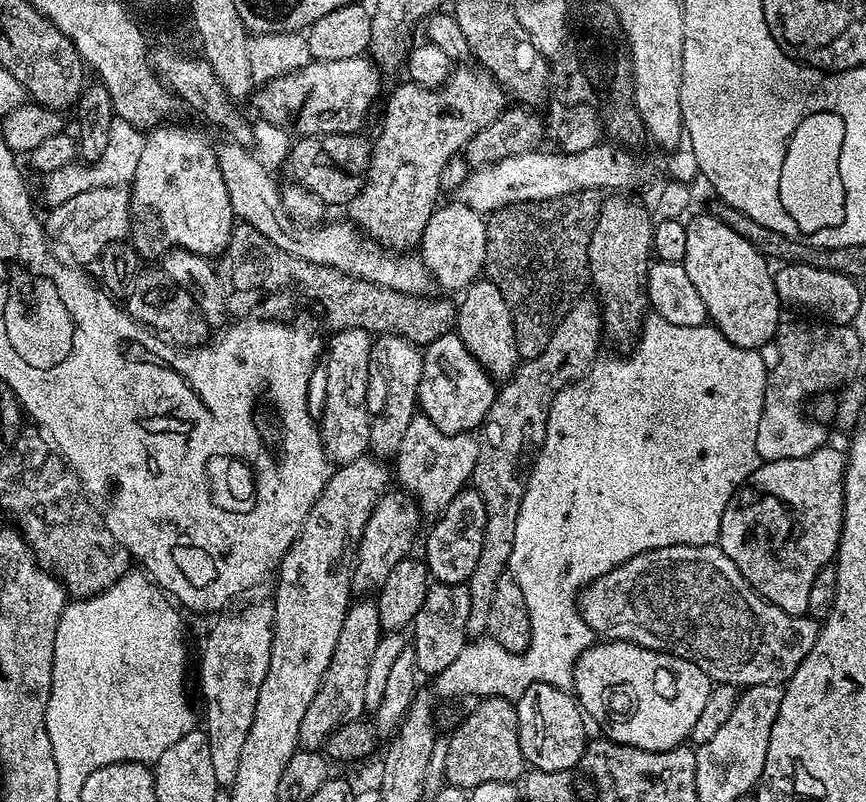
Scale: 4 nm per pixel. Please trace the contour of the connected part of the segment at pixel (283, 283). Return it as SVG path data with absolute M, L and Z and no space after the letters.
M240 226L233 227L230 242L218 257L216 273L220 275L228 311L236 318L249 320L288 318L291 317L288 315L295 310L296 303L304 304L309 300L310 303L320 307L325 322L330 326L329 329L341 332L347 328L361 328L364 332L376 336L401 336L414 345L427 346L433 344L442 334L453 331L458 315L457 305L451 304L448 300L407 296L398 290L390 290L366 282L359 276L347 276L345 272L339 272L325 264L311 264L305 260L299 260L294 254L274 246L274 242L270 242L270 238L251 230L245 230Z

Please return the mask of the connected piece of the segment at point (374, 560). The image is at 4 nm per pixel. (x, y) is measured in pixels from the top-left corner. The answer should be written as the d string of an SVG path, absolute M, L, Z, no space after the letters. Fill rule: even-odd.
M389 490L381 496L370 514L370 522L362 534L360 549L356 551L356 562L352 573L352 587L357 593L368 594L379 589L386 582L390 570L398 566L398 562L409 559L412 543L420 532L422 513L416 498L403 490Z

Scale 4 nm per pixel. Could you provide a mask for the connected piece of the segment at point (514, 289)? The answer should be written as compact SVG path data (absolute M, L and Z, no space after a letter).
M578 190L577 192L562 194L558 198L550 198L549 200L527 200L521 204L508 204L505 208L500 208L487 217L488 233L486 234L484 272L486 273L487 279L492 280L494 286L498 286L498 290L502 290L502 298L506 302L506 306L510 306L512 321L514 322L514 334L516 335L516 344L521 361L538 358L538 354L542 354L542 350L546 350L546 342L550 342L550 338L554 334L554 330L558 330L562 318L566 318L566 314L575 306L577 300L585 295L584 287L587 289L590 284L588 274L590 238L594 234L594 226L598 222L601 203L602 196L600 192L595 192L594 190Z

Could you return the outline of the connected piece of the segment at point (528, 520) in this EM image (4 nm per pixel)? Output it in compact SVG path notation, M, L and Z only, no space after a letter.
M655 314L645 315L640 325L636 349L629 354L628 360L597 359L588 373L580 380L574 380L563 388L554 398L548 411L547 430L542 434L540 457L531 461L530 471L526 476L526 487L522 506L518 510L518 526L514 526L514 546L508 559L508 571L518 582L530 614L530 642L524 652L507 652L498 642L491 638L476 638L463 645L453 655L450 666L434 678L434 692L437 697L443 696L501 696L513 702L520 699L525 687L529 684L549 684L565 690L573 687L572 679L576 669L576 660L592 647L594 633L586 624L580 613L578 594L583 592L593 580L614 570L619 564L625 564L643 552L666 546L706 546L716 544L720 539L722 514L732 500L734 493L754 474L762 461L756 449L758 438L758 418L762 418L764 395L768 385L769 365L764 365L761 353L755 348L739 348L731 344L717 328L707 323L702 326L674 326L666 318Z

